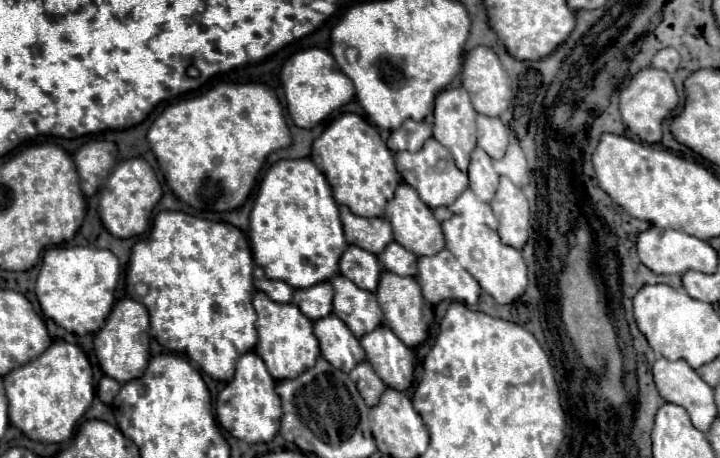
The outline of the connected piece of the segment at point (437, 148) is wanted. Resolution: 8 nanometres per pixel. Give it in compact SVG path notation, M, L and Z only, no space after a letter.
M428 139L424 143L424 147L416 153L410 151L400 151L396 153L396 167L404 179L404 183L408 183L412 189L416 189L416 193L420 195L420 199L430 207L446 207L452 205L456 201L456 197L468 189L468 175L462 173L454 161L448 157L448 151L436 141L436 139Z

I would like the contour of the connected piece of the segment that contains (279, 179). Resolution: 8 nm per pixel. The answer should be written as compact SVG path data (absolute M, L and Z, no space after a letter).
M282 159L270 167L260 183L250 213L250 247L266 277L304 289L328 281L338 273L338 261L348 247L332 189L310 159Z

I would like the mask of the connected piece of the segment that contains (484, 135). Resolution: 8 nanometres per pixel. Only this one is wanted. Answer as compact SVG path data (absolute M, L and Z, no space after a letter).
M478 115L478 147L482 147L492 159L502 159L510 143L510 129L498 117Z

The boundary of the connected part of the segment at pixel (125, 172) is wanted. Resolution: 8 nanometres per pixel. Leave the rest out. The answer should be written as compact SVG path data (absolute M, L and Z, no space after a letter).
M140 157L122 161L112 171L112 175L108 177L106 185L100 191L98 213L100 213L102 225L108 229L108 233L112 233L118 239L142 235L148 229L152 209L160 201L160 197L162 197L162 187L156 179L154 169L148 165L148 161L144 161Z

